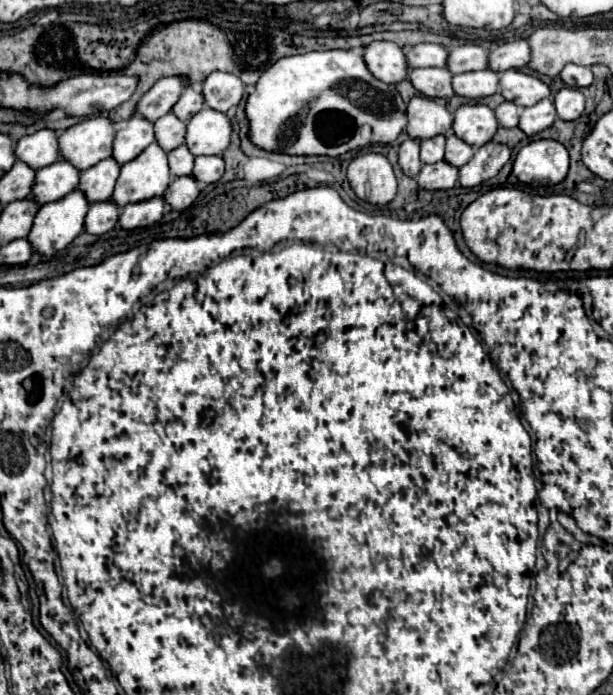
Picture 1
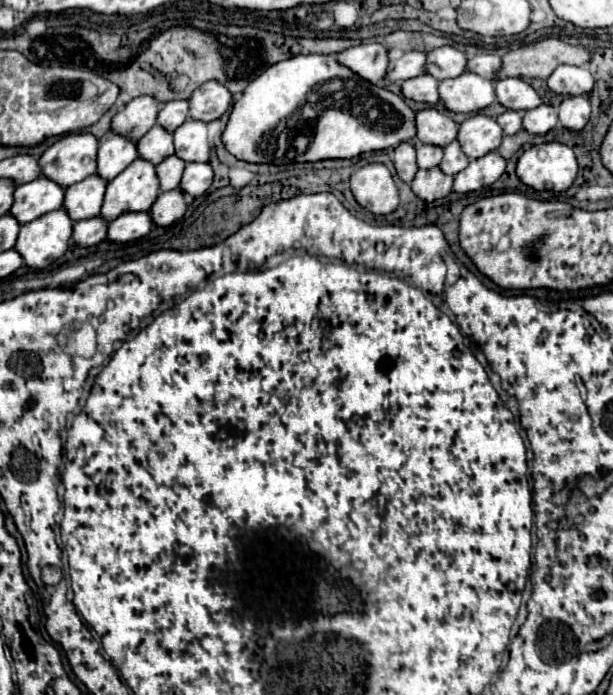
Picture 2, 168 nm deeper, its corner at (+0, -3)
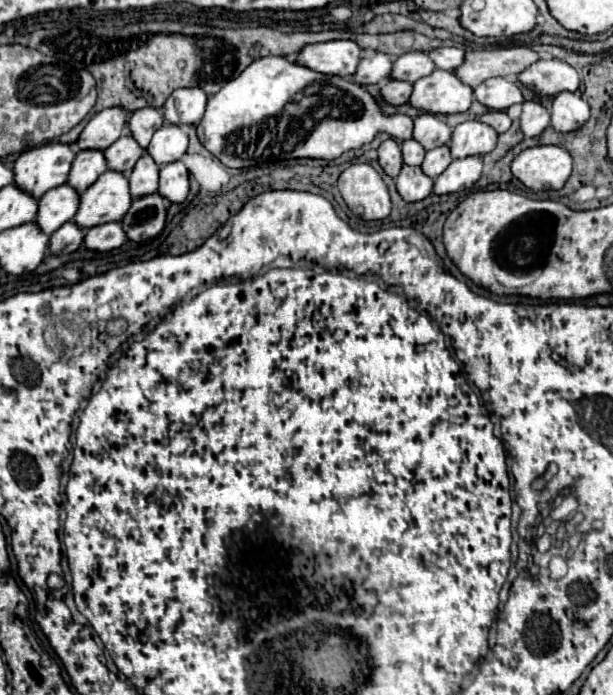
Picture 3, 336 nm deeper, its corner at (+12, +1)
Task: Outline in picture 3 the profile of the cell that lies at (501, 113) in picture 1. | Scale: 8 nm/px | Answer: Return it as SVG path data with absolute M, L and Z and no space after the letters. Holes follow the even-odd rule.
M490 110L484 116L480 116L478 120L484 122L484 124L488 124L488 126L492 126L498 134L502 134L502 132L506 132L510 128L510 118L508 118L506 112L494 112L494 110Z

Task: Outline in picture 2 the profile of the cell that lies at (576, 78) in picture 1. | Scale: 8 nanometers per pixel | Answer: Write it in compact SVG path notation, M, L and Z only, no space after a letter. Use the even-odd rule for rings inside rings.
M558 66L546 82L552 92L564 96L578 96L594 88L594 78L586 66Z

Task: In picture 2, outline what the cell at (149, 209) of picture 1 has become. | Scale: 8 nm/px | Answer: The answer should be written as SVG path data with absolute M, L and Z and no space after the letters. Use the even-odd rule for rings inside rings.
M126 212L108 224L108 240L132 242L146 236L154 222L148 212Z

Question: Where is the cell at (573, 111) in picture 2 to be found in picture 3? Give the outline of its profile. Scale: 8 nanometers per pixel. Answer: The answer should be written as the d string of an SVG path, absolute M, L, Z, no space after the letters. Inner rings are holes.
M560 92L552 104L552 128L558 132L574 132L590 118L588 102L574 92Z

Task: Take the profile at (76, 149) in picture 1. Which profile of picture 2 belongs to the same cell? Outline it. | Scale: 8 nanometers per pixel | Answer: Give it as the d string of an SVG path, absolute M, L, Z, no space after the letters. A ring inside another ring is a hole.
M72 132L54 142L42 156L40 166L46 178L68 188L96 172L98 138L90 132Z

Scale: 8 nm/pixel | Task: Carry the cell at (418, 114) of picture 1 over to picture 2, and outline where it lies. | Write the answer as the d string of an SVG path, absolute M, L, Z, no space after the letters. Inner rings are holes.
M424 108L416 112L416 130L420 142L444 148L456 138L458 124L450 116L438 112L436 108Z

